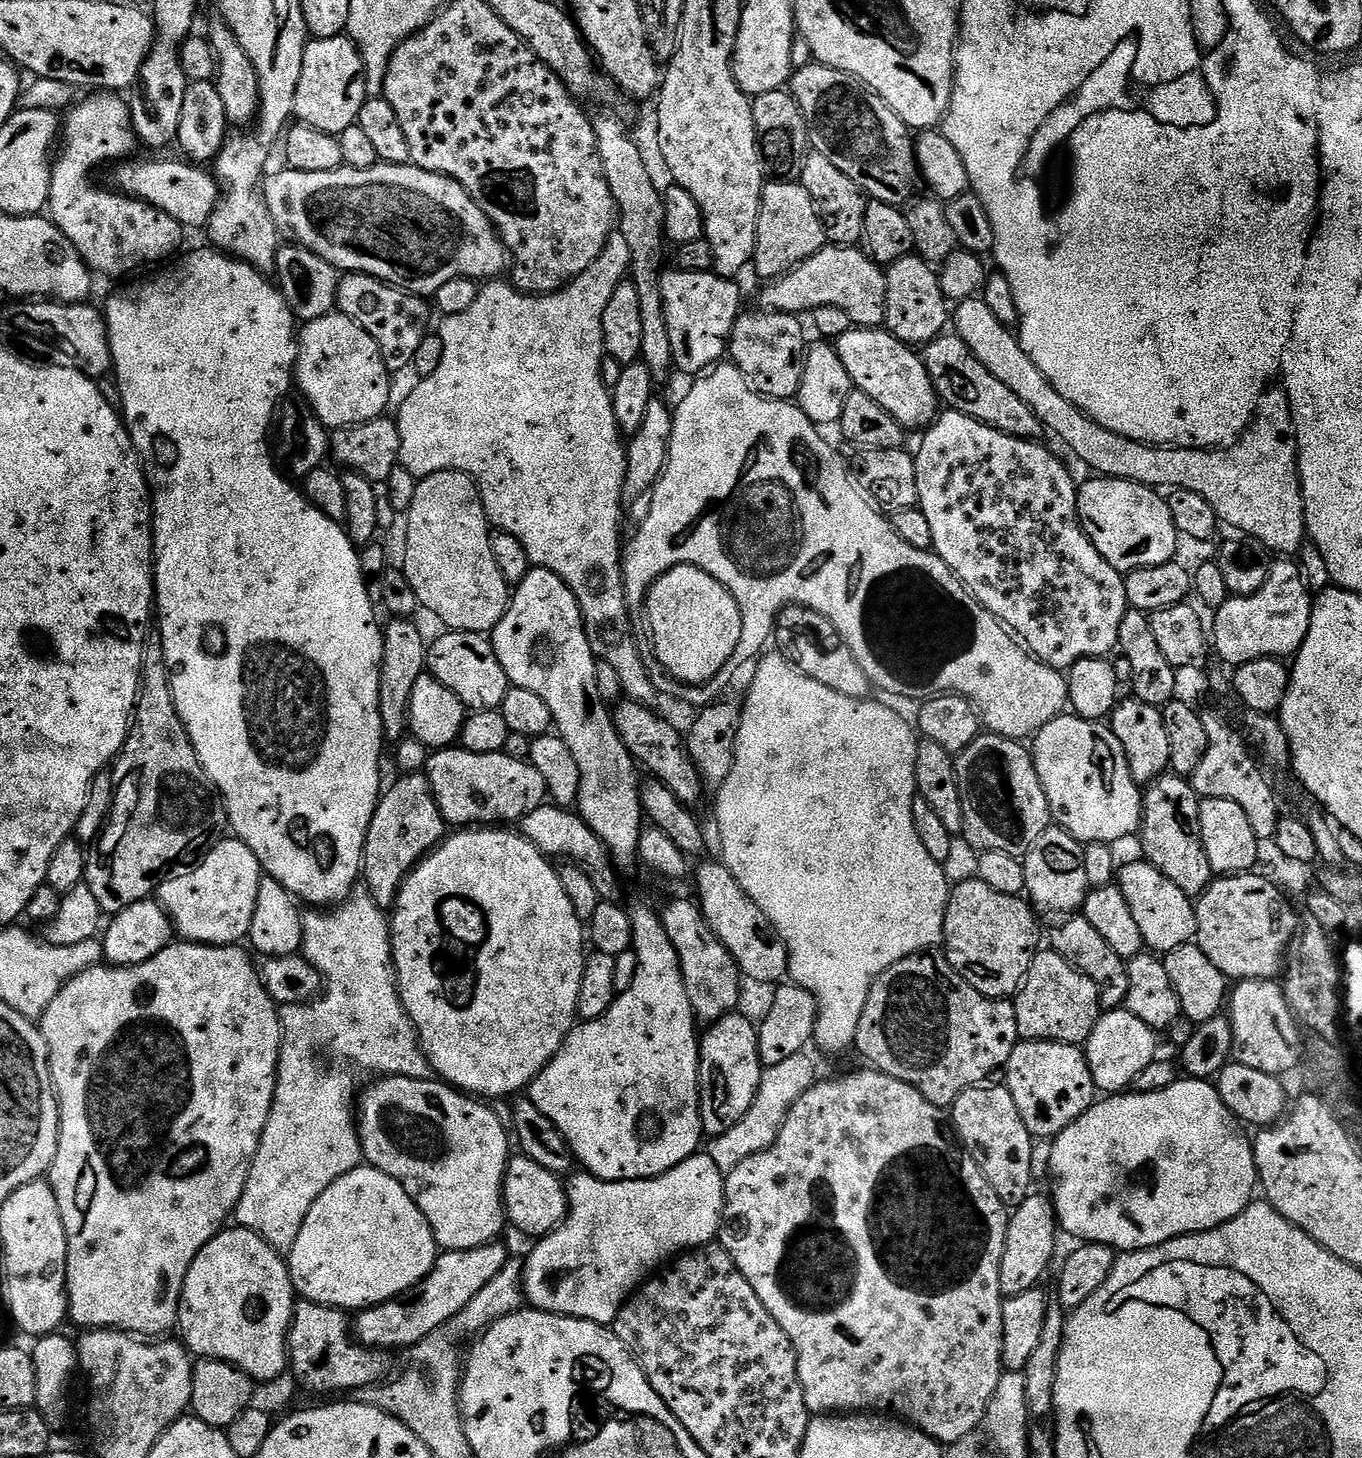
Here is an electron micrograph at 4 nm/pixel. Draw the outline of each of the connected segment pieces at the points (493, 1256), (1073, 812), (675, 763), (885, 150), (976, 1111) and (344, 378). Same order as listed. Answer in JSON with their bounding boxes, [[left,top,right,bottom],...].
[[355,1243,510,1350],[1030,714,1142,846],[612,702,702,806],[790,62,918,206],[950,1086,1034,1206],[294,316,392,428]]

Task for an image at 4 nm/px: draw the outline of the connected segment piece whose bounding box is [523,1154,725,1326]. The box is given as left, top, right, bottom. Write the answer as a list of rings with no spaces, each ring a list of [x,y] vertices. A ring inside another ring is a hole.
[[[707,1154],[686,1158],[686,1162],[653,1180],[599,1180],[583,1170],[569,1175],[566,1180],[568,1215],[550,1237],[552,1248],[536,1248],[528,1260],[523,1261],[524,1280],[544,1280],[544,1284],[552,1284],[552,1288],[560,1284],[560,1288],[556,1288],[560,1300],[556,1300],[556,1296],[544,1300],[544,1304],[556,1304],[554,1314],[564,1316],[564,1308],[568,1308],[568,1316],[611,1325],[625,1300],[657,1269],[673,1258],[711,1245],[717,1239],[724,1209],[724,1178],[725,1173]]]

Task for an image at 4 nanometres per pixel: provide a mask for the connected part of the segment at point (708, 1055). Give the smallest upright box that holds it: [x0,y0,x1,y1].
[699,1011,762,1138]

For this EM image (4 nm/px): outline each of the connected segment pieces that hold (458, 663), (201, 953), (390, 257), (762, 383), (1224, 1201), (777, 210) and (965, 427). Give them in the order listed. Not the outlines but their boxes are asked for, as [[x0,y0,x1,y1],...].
[[427,630,510,712],[38,942,284,1338],[262,162,506,298],[727,311,806,401],[1048,1078,1258,1254],[751,182,828,282],[914,411,1129,670]]

